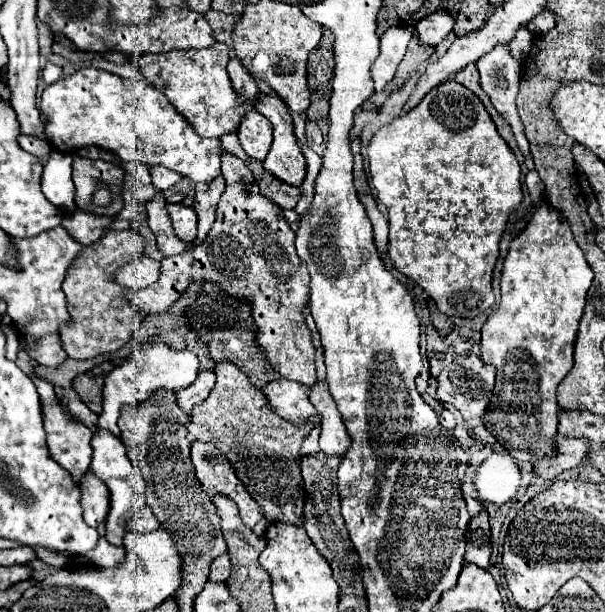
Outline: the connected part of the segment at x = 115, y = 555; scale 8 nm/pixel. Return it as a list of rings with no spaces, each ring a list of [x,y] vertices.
[[[99,537],[97,547],[83,553],[81,557],[93,561],[93,565],[99,565],[99,567],[113,567],[113,565],[119,565],[121,561],[125,561],[125,549],[111,545],[105,537]]]

